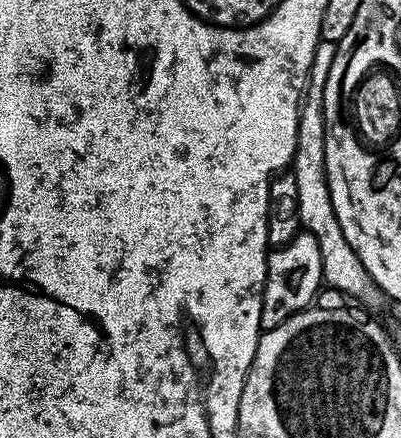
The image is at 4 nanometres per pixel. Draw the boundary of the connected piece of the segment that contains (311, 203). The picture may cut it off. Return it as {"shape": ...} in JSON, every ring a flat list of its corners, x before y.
{"shape":[[320,40,313,54,313,66,307,75,305,95,299,106,299,125,297,126,297,142,293,161,293,171,297,178,297,210,300,225,309,234,313,234,313,238,317,238,317,246,321,246,323,284,351,296,347,298,354,298,364,305,371,306,375,299,380,299,381,293,372,282,370,274,365,270,361,258,357,258,353,246,345,242,341,222,337,222,337,214,333,210,333,198,329,194,329,182,325,170,323,91,325,82,329,78,329,70,333,66,336,47,337,45,333,42]]}

